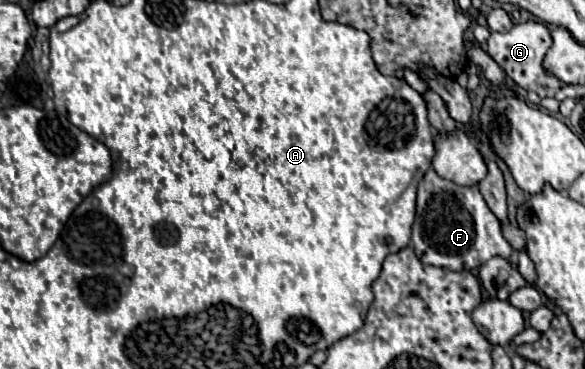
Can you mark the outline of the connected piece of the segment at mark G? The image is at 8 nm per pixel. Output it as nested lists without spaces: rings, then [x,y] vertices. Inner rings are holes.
[[[536,21],[518,23],[510,31],[504,31],[504,33],[492,31],[486,41],[488,55],[504,69],[504,73],[526,91],[536,91],[540,97],[554,97],[564,85],[564,83],[558,83],[558,79],[550,77],[542,67],[542,59],[548,49],[550,49],[550,31],[546,29],[546,25],[536,23]]]

